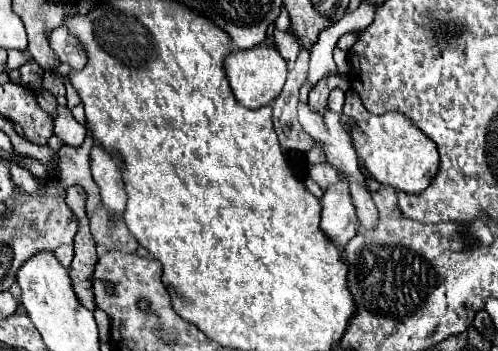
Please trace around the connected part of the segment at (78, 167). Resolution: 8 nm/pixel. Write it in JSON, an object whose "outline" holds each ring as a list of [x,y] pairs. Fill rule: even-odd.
{"outline":[[[87,134],[85,142],[79,148],[63,146],[59,150],[59,166],[57,178],[61,188],[81,185],[87,192],[87,214],[91,214],[99,206],[99,188],[89,172],[89,150],[93,148],[93,138]]]}

